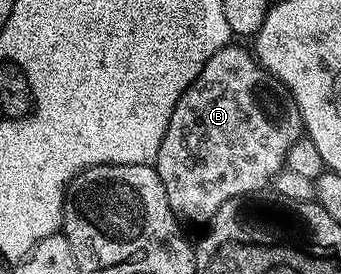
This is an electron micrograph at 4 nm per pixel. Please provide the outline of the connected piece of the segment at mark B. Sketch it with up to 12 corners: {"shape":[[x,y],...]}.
{"shape":[[229,43],[154,168],[177,218],[261,192],[301,135],[291,93]]}

